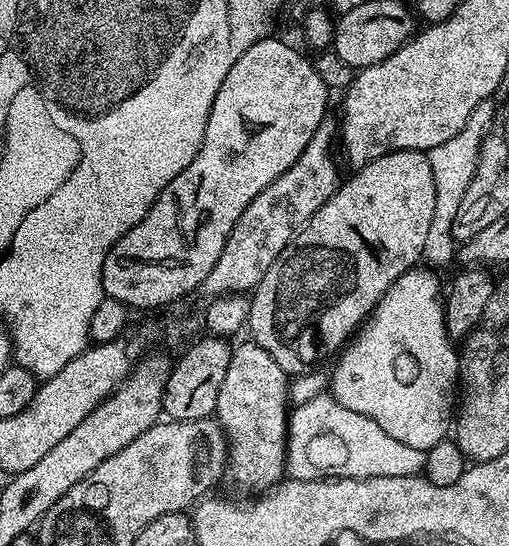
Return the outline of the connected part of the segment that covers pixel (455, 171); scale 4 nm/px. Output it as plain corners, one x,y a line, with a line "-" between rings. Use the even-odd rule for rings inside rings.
479,115
471,117
456,137
441,143
441,147
433,147
427,153
433,167
433,183
437,187
437,207
433,207
433,219
429,223
429,236
425,239
422,260
439,271
443,271
453,261
451,220
453,215
457,215
457,207
461,207
461,199
465,199
465,191
469,191
469,183
477,171
479,148
483,146
485,136
485,125
483,129
481,118

